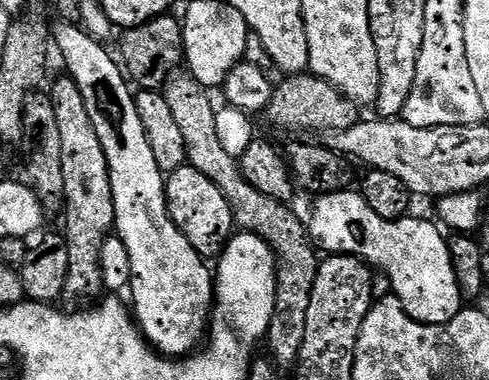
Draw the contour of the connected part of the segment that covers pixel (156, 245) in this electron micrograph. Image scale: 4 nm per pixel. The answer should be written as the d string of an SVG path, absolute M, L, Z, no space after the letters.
M63 20L53 25L52 44L58 47L66 63L65 71L76 82L80 98L84 98L88 118L92 118L96 138L100 138L104 158L108 158L114 227L128 249L128 258L132 258L128 295L134 299L132 315L138 330L159 356L189 357L199 347L198 339L207 335L212 319L214 277L211 265L172 222L166 208L164 174L160 166L156 166L152 146L148 146L148 134L144 134L144 122L140 122L136 110L135 93L130 92L131 85L119 61L115 57L113 60L106 46L82 26Z

